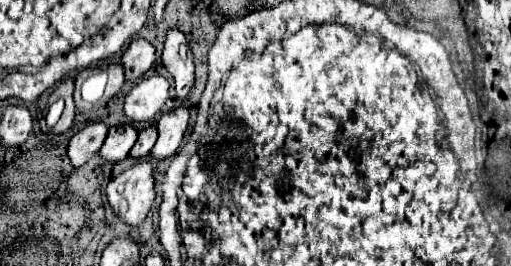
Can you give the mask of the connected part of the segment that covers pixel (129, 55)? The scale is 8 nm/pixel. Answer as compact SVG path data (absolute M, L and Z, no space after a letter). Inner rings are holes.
M137 38L129 44L121 62L123 62L123 68L125 68L125 78L133 82L133 80L141 78L153 66L155 48L153 48L151 42L147 42L143 38Z

